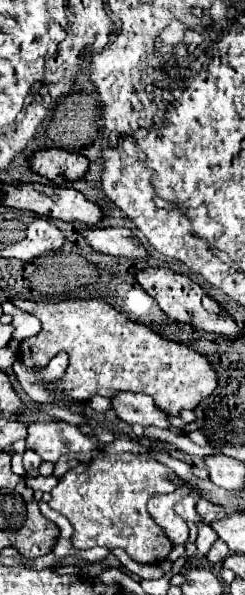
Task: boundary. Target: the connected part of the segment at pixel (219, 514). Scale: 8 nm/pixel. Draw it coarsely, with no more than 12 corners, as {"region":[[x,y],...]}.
{"region":[[197,500],[197,512],[205,524],[227,516],[225,508]]}

